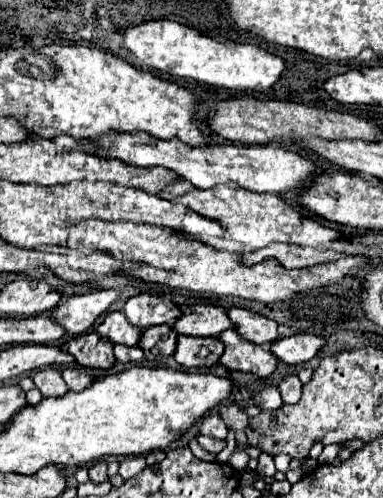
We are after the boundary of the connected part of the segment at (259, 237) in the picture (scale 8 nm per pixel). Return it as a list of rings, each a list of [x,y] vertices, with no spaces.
[[[221,184],[209,190],[191,190],[171,202],[179,202],[189,206],[189,210],[215,220],[223,226],[225,234],[221,236],[221,248],[229,252],[249,252],[267,246],[269,242],[293,242],[301,246],[321,246],[327,250],[335,250],[339,246],[339,232],[317,224],[315,218],[301,218],[301,212],[287,206],[277,194],[259,194],[245,190],[237,184]]]

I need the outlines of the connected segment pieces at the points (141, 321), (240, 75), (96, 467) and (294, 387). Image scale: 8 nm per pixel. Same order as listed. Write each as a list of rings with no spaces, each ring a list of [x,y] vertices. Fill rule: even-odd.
[[[137,294],[129,298],[123,306],[125,316],[129,322],[141,328],[157,326],[157,324],[173,324],[181,310],[165,296],[151,296],[151,294]]]
[[[153,20],[129,28],[125,32],[125,46],[148,66],[149,70],[161,70],[177,78],[193,78],[197,82],[223,88],[267,90],[281,78],[285,70],[285,64],[279,56],[259,46],[213,40],[199,34],[195,28],[171,20]]]
[[[99,460],[89,468],[89,478],[93,482],[107,482],[107,462]]]
[[[287,376],[281,384],[279,384],[279,392],[283,396],[285,404],[297,404],[301,398],[301,380],[297,376]]]

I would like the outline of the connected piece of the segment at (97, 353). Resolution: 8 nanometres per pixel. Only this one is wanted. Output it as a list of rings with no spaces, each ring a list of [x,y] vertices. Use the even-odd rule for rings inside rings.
[[[95,332],[81,334],[67,340],[61,346],[61,350],[73,354],[75,360],[85,368],[111,368],[115,364],[113,342],[109,342],[107,338]]]

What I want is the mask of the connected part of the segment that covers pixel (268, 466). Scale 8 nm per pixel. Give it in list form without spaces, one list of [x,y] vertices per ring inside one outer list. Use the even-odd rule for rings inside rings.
[[[262,452],[260,454],[260,458],[258,458],[258,466],[255,472],[257,474],[261,474],[262,476],[274,477],[277,470],[273,461],[273,457]]]

